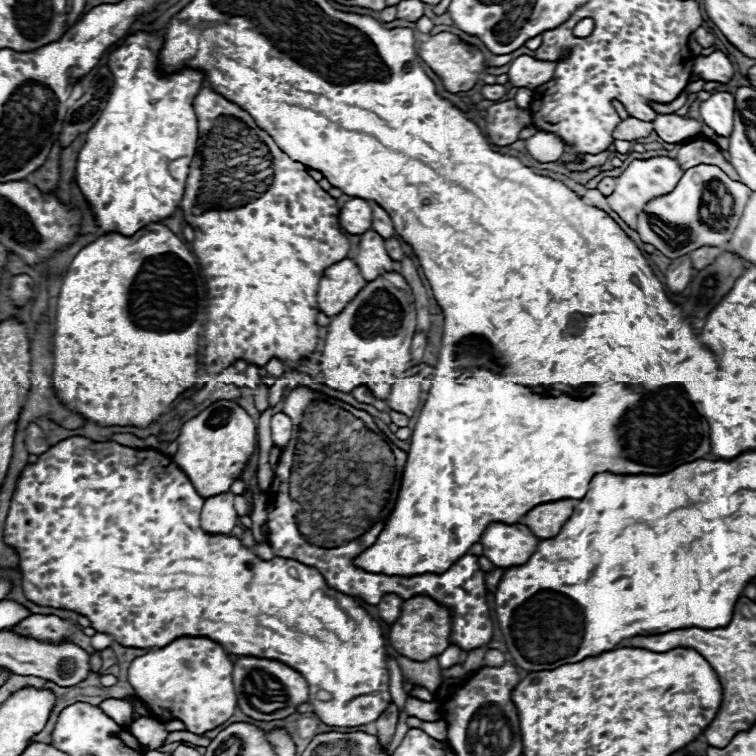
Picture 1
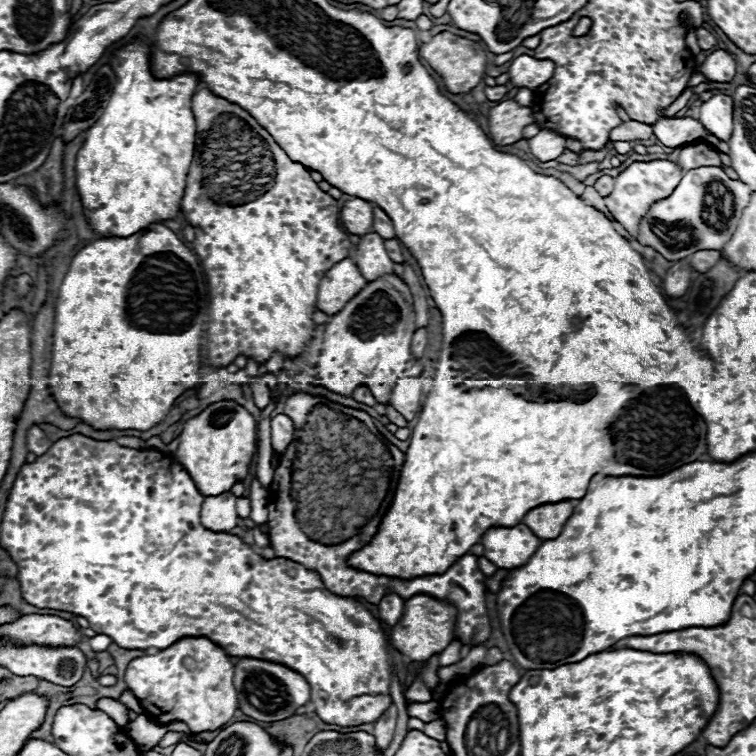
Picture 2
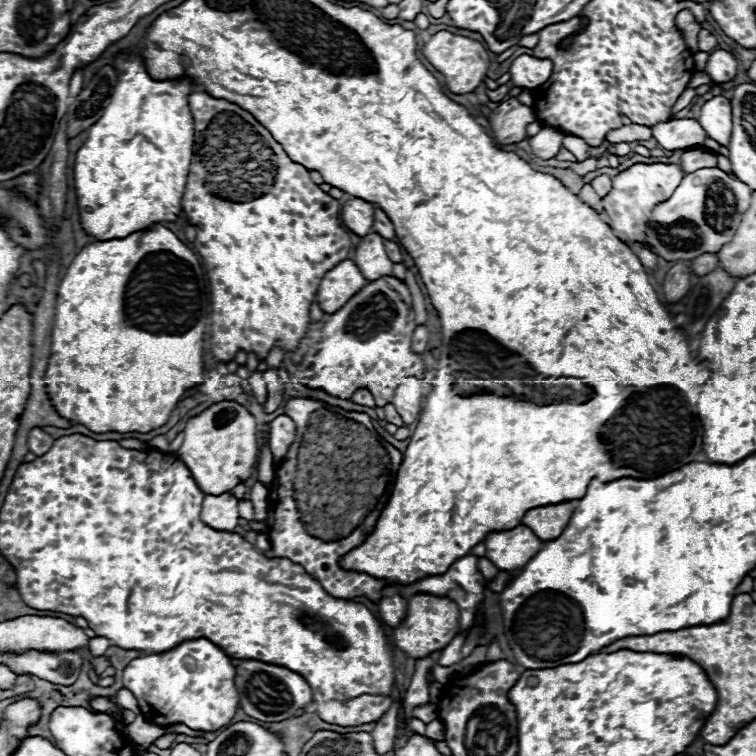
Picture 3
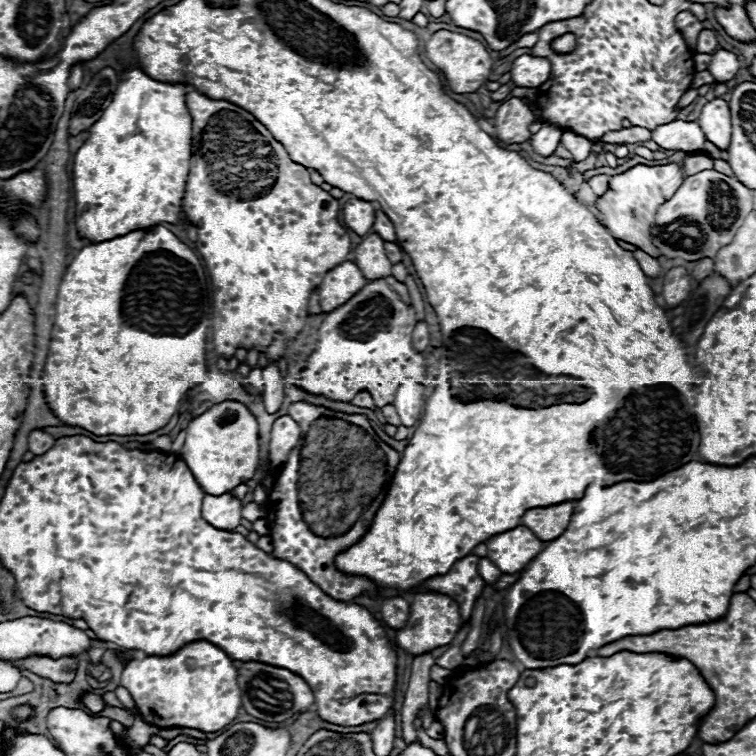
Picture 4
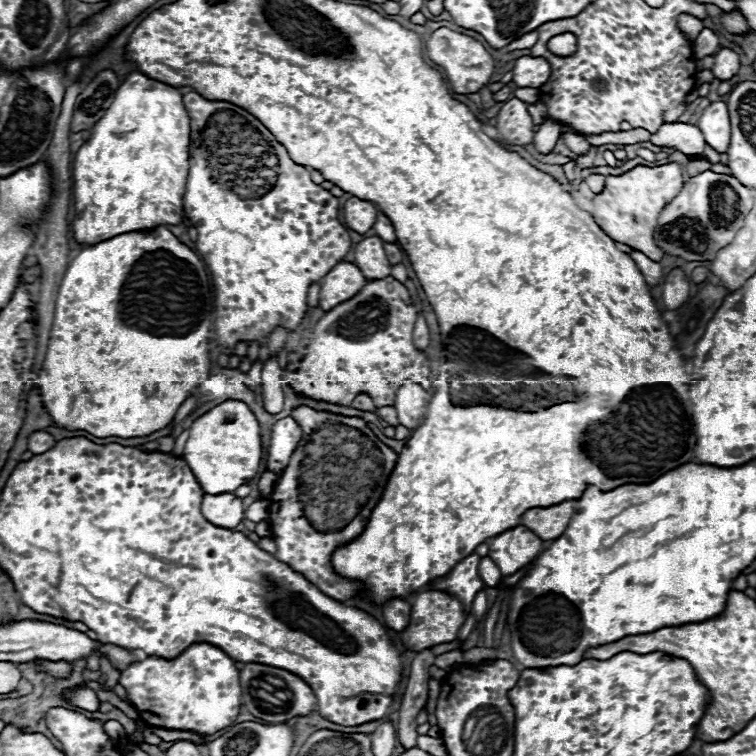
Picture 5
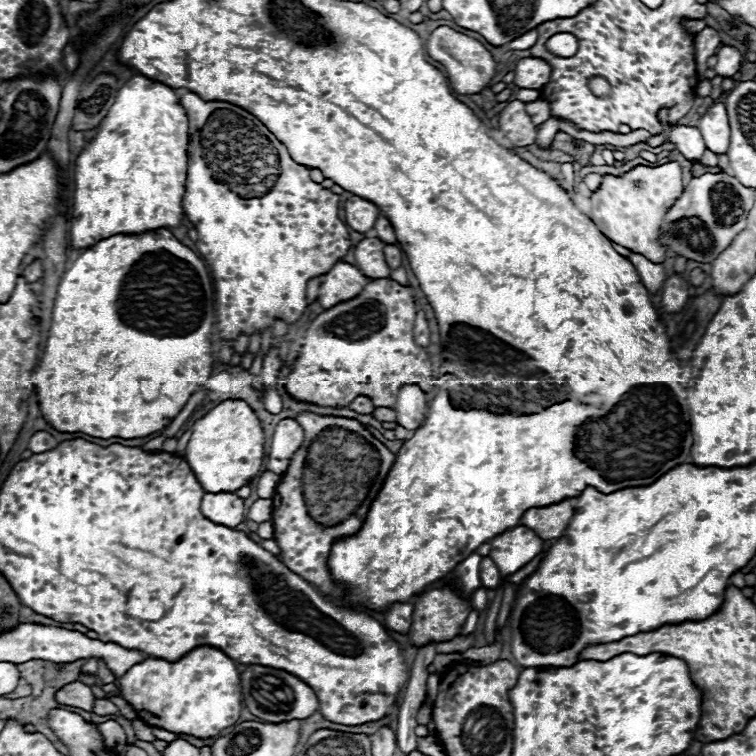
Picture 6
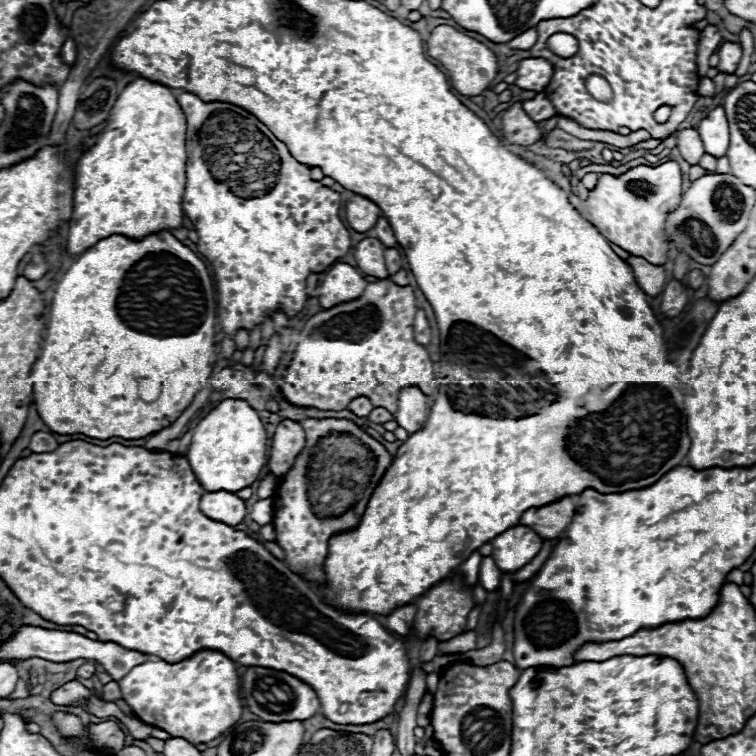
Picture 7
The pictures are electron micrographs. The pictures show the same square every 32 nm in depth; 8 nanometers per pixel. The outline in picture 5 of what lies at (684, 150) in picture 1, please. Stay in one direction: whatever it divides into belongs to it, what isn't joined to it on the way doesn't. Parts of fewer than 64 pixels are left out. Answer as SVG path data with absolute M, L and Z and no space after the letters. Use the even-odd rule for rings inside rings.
M688 158L688 166L686 166L686 172L688 176L694 176L698 172L704 172L704 170L710 170L712 164L704 158Z

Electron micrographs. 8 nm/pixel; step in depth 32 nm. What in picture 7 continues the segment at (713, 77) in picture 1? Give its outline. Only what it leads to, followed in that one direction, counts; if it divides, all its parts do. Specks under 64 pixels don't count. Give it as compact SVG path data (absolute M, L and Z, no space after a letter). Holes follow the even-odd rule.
M724 42L720 48L718 48L718 56L720 56L720 62L718 62L718 72L726 72L726 74L734 74L736 68L738 68L738 62L742 58L742 48L738 44L732 44L732 42Z

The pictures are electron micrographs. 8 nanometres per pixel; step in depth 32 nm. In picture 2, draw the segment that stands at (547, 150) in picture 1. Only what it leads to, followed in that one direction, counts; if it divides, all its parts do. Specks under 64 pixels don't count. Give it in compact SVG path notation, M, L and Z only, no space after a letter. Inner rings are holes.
M540 130L536 136L528 138L528 146L530 146L530 152L542 162L556 160L566 148L564 138L552 130Z

